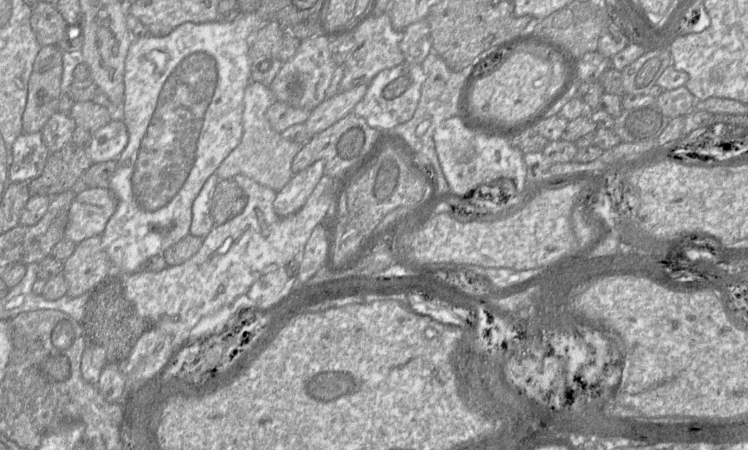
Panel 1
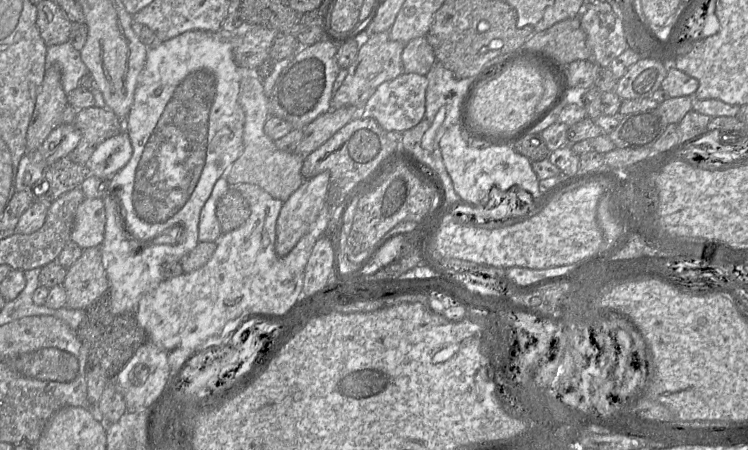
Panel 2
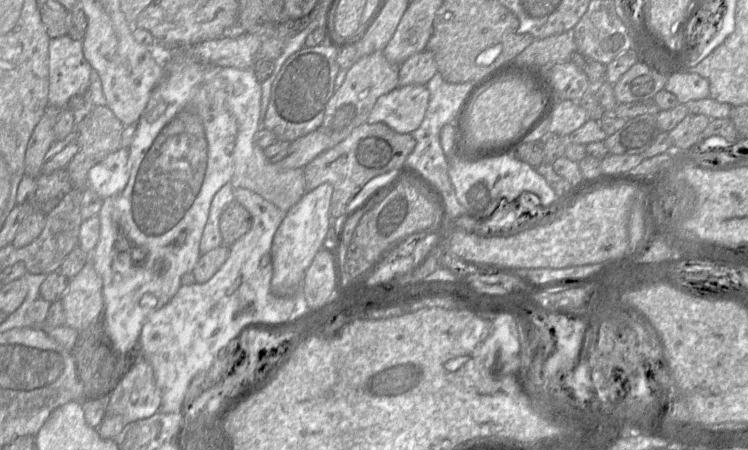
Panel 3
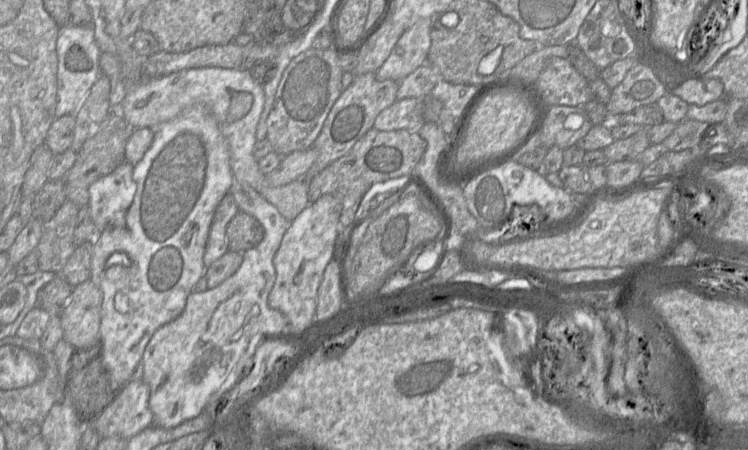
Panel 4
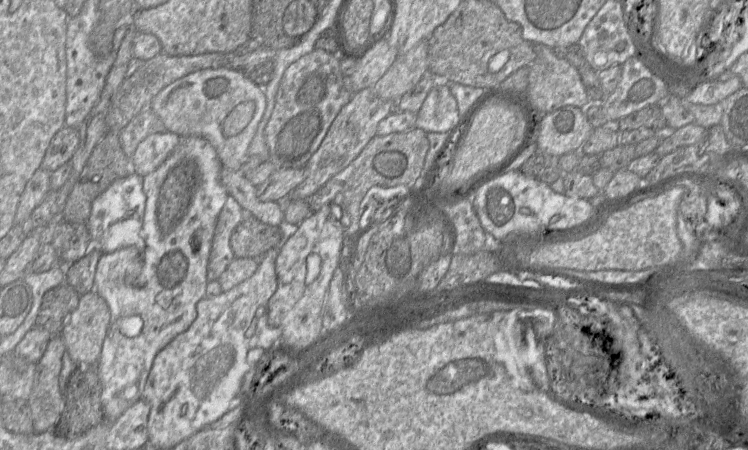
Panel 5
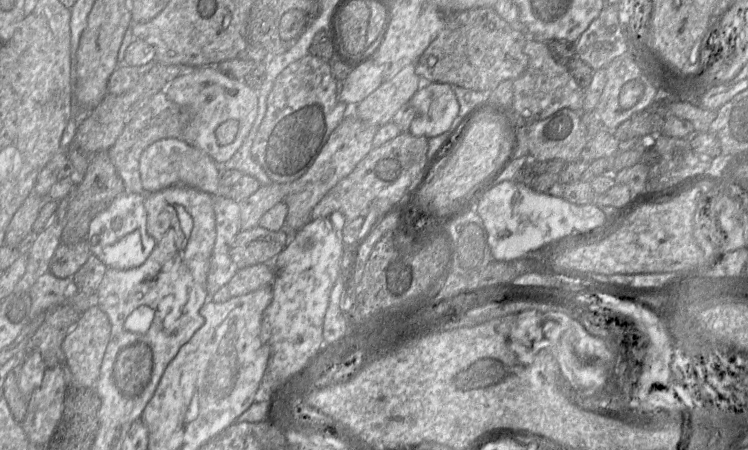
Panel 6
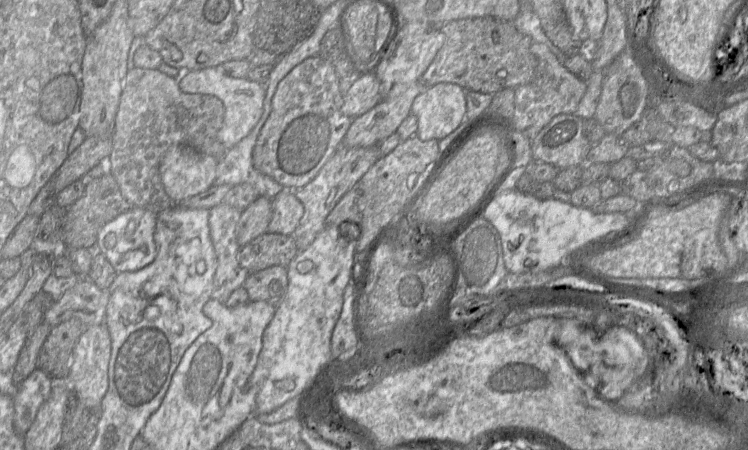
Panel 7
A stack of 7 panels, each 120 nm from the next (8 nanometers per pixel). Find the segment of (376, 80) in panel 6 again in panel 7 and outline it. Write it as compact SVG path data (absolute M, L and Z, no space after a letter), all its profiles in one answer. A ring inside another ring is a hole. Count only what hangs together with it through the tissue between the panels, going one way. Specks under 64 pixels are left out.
M376 75L356 77L343 96L341 111L350 118L356 118L371 110L380 101L379 81Z

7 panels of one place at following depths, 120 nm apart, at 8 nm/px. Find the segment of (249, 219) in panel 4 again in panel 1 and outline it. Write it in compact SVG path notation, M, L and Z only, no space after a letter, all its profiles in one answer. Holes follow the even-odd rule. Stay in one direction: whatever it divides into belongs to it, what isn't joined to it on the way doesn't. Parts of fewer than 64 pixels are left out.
M220 179L210 194L210 213L215 225L241 214L247 202L247 194L234 179Z

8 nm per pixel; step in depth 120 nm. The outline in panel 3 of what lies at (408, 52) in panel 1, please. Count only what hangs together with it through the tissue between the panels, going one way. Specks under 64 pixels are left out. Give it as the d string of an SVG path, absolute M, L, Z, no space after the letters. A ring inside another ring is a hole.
M421 51L410 56L399 68L399 86L426 85L438 72L432 52Z

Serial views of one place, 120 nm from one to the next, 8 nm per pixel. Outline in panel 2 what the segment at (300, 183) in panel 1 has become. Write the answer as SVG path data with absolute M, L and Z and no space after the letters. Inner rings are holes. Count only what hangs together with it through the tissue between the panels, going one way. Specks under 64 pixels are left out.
M329 172L305 179L285 201L276 222L275 252L286 256L309 231L325 204L330 182Z

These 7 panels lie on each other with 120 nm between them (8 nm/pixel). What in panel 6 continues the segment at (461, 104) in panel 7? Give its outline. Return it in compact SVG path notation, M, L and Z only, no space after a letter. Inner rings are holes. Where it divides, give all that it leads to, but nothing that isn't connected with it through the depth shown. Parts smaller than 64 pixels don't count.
M425 82L409 103L415 110L409 132L414 136L436 137L451 126L459 114L460 104L452 84Z

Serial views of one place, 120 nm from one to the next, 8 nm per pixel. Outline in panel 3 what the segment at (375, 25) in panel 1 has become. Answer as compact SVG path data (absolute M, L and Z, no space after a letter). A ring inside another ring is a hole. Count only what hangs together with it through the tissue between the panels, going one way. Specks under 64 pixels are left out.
M383 51L362 56L347 70L346 78L329 100L324 120L320 127L332 140L333 146L344 140L357 126L366 123L378 100L399 86L399 68L401 64L390 62Z

